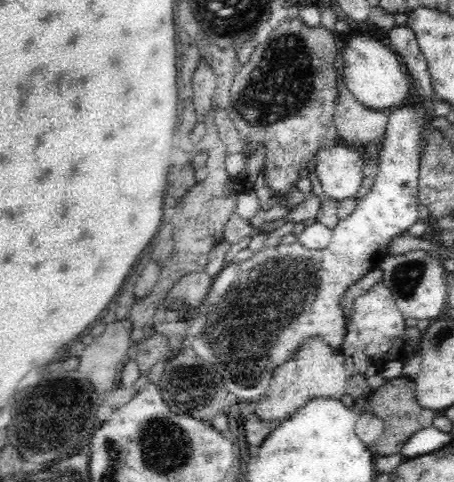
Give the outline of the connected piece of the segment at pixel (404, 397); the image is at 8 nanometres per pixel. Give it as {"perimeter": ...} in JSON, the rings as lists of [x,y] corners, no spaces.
{"perimeter":[[[393,378],[387,380],[385,384],[381,384],[379,388],[375,388],[369,396],[367,396],[367,404],[365,404],[365,412],[379,416],[385,424],[383,434],[377,440],[377,448],[373,448],[373,452],[381,458],[381,456],[391,456],[391,454],[399,454],[403,442],[413,436],[417,430],[427,428],[433,424],[435,412],[425,410],[415,396],[415,382],[411,378]]]}

